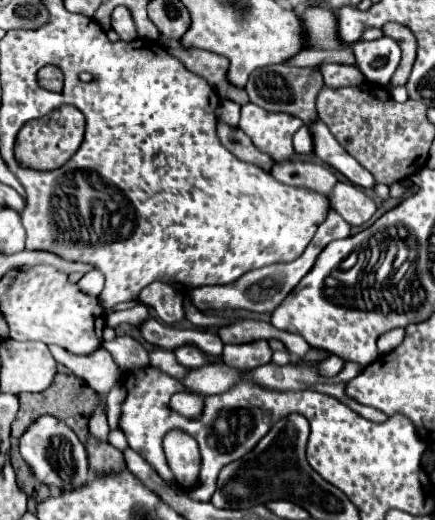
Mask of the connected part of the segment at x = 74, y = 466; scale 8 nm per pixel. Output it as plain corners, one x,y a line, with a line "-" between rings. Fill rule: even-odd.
51,415
39,417
21,437
19,441
19,451
25,463
33,469
35,477
49,487
55,487
57,491
69,491
69,489
79,489
87,483
89,477
89,465
87,465
87,451
79,437
63,425
59,419

